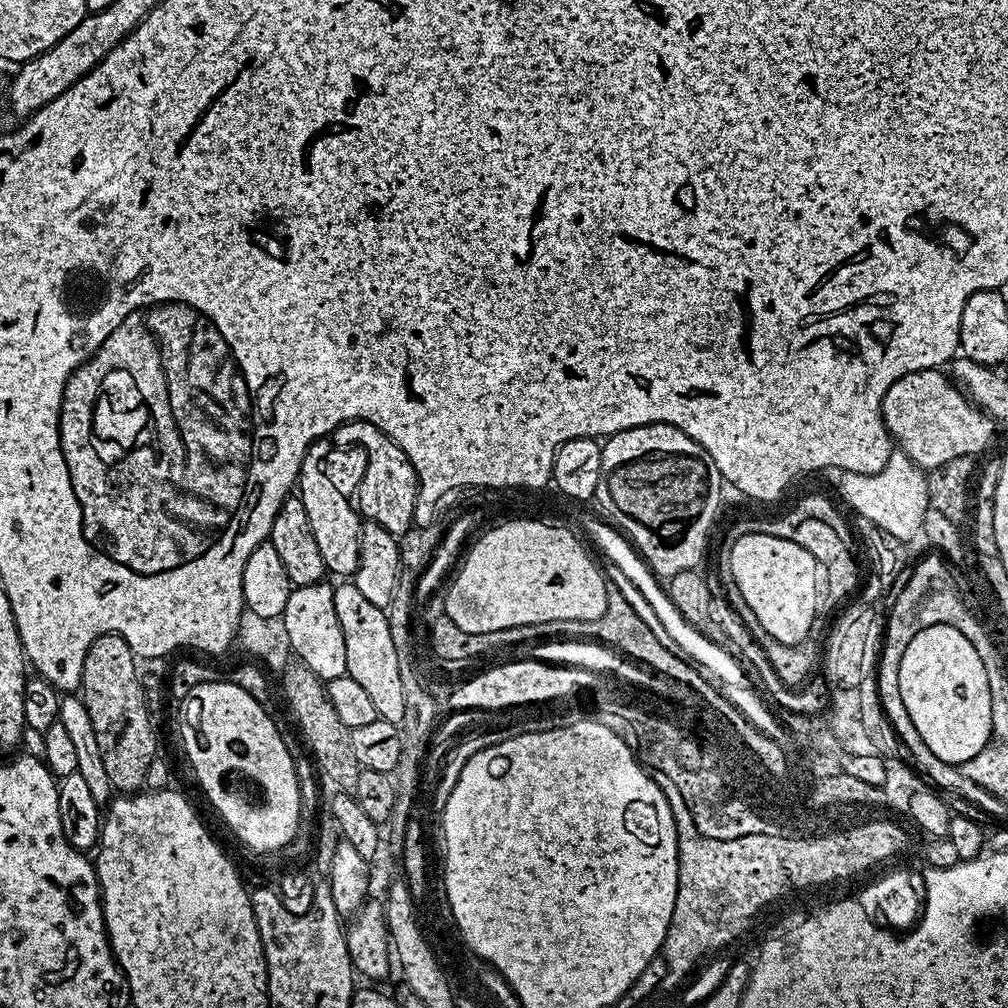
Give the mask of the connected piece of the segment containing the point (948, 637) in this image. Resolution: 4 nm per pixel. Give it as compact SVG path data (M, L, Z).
M932 624L924 626L906 646L902 654L902 662L898 670L898 690L902 690L902 706L906 714L910 714L910 722L914 722L914 732L926 746L930 746L945 766L959 766L974 754L981 752L992 737L992 702L990 682L986 678L986 666L980 657L981 649L970 646L970 638L960 632L956 624Z

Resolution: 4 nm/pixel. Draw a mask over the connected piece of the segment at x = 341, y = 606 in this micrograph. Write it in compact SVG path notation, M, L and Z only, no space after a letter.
M355 582L337 583L332 593L338 626L342 626L342 638L346 638L346 675L354 678L354 682L366 690L370 702L374 702L374 710L379 719L403 725L408 707L398 670L398 650L394 646L394 638L390 638L387 611L368 601Z

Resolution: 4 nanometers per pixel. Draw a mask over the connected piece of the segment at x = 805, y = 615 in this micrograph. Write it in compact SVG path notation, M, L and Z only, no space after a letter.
M750 533L734 542L730 550L730 566L727 571L732 575L740 596L746 607L752 611L752 616L759 628L766 630L770 638L780 644L800 646L812 632L812 623L816 620L816 572L818 576L818 561L802 546L786 537L771 537L770 534Z

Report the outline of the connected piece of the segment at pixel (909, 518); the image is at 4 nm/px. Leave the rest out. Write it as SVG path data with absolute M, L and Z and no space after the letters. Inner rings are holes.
M893 451L886 466L874 474L846 472L839 478L840 492L845 502L853 508L853 513L868 518L886 537L896 542L905 542L922 528L923 516L929 510L928 477L906 453Z

